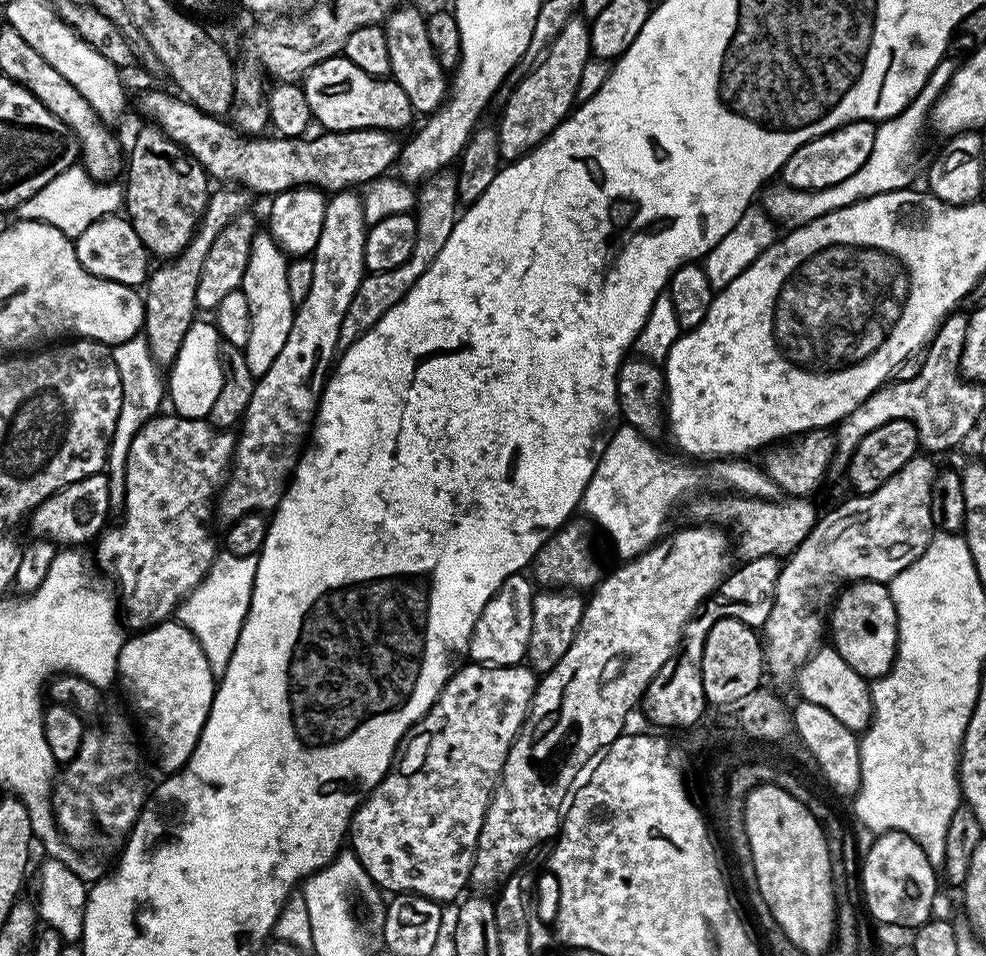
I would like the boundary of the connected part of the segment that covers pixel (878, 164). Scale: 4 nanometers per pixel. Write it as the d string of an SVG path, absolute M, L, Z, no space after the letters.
M945 58L934 68L925 86L918 95L908 104L906 110L898 113L894 118L881 121L874 136L873 149L870 152L866 163L855 174L850 174L843 182L835 186L819 188L818 191L800 191L790 187L783 182L770 182L761 189L758 202L773 221L779 225L786 225L787 229L800 228L802 225L816 221L836 209L845 208L848 205L856 204L867 197L874 197L880 193L892 192L894 189L904 189L913 185L912 181L916 176L916 158L914 148L918 134L924 124L927 125L931 108L936 104L937 98L944 92L945 86L950 78L956 73L957 61L952 58Z

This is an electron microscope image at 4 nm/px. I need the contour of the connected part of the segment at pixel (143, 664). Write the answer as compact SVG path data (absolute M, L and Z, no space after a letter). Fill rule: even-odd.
M169 618L163 624L155 624L152 628L145 628L129 635L125 639L122 650L118 654L116 667L118 688L124 691L152 752L156 755L156 764L161 773L171 774L180 771L184 763L194 754L198 738L206 726L206 718L212 709L212 700L216 697L217 677L213 675L210 663L206 660L202 646L198 646L198 638L186 630L175 619Z

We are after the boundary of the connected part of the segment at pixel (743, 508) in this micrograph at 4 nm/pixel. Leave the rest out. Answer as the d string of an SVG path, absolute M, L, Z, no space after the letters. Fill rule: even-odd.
M724 494L719 498L701 500L704 501L696 508L697 514L704 519L701 521L736 524L737 530L740 531L741 561L763 556L787 557L796 551L797 546L806 538L806 534L810 534L818 519L818 511L816 512L815 506L812 505L813 501L808 498L762 500L739 494Z

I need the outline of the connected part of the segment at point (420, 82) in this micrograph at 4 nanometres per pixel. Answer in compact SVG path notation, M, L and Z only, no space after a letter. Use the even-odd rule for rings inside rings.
M405 3L394 9L383 21L386 34L386 46L390 53L390 76L410 98L413 113L431 114L444 103L450 87L446 69L434 58L434 49L430 47L430 37L426 35L426 16L414 5Z

